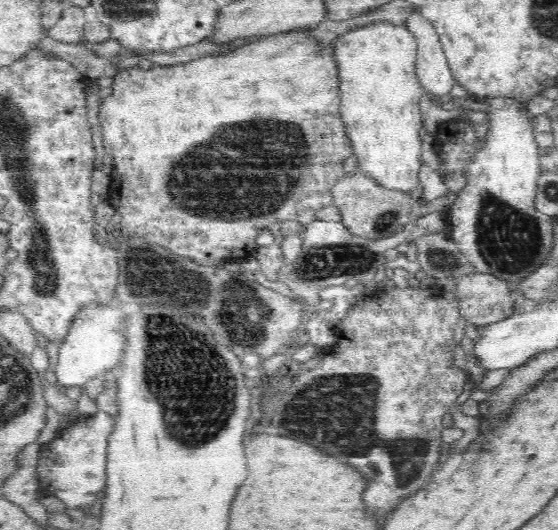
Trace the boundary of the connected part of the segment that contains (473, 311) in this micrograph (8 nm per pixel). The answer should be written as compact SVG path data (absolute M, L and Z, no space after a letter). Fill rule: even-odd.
M475 272L456 281L460 314L469 323L486 326L513 315L512 285L494 275Z

